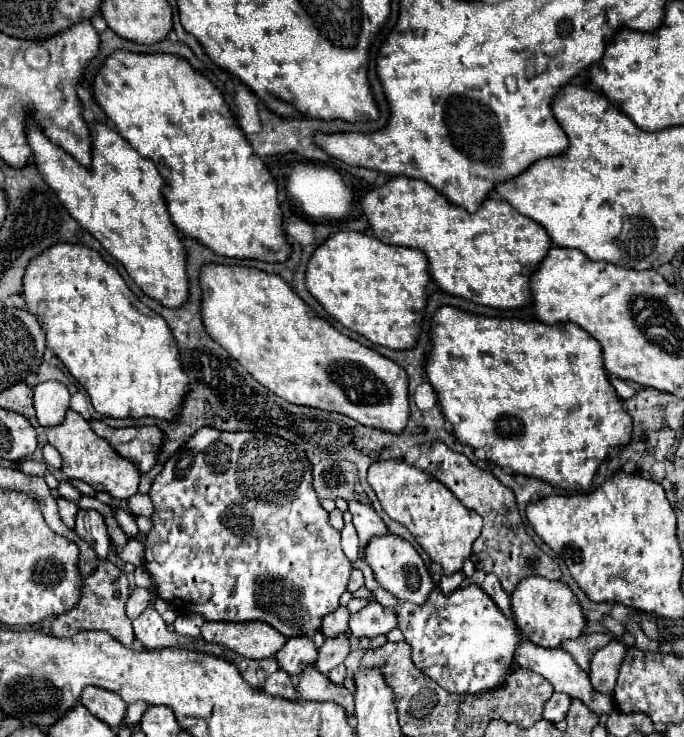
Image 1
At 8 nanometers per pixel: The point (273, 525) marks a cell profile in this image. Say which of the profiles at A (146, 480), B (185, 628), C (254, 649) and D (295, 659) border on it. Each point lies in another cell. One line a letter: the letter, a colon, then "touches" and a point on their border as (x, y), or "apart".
A: touches (154, 478)
B: touches (194, 612)
C: touches (248, 621)
D: touches (298, 635)

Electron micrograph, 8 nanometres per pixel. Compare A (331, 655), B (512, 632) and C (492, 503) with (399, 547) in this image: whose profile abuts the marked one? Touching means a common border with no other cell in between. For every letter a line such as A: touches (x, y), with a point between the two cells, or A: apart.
A: apart
B: touches (418, 603)
C: apart

